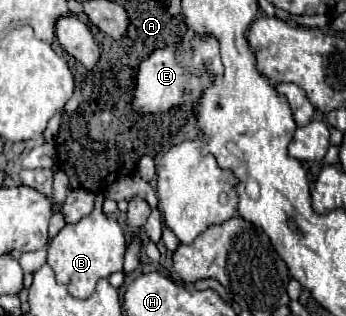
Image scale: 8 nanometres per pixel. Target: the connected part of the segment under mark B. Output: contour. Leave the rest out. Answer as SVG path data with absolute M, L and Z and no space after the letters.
M96 205L88 217L74 225L64 225L62 231L52 239L48 249L48 265L54 269L56 281L68 285L72 297L88 299L100 279L124 269L124 251L126 239L122 227L116 223L116 219L106 217L100 205Z

